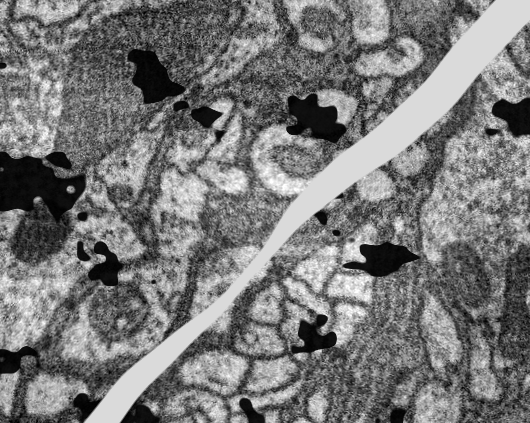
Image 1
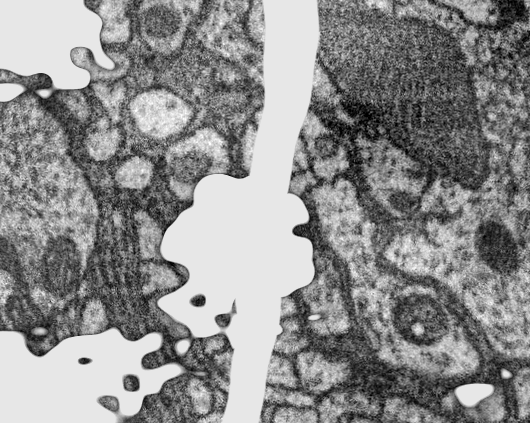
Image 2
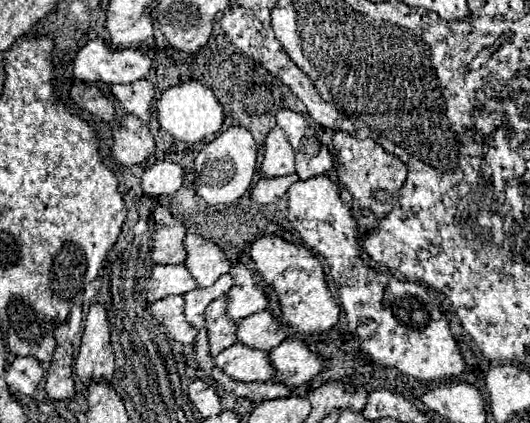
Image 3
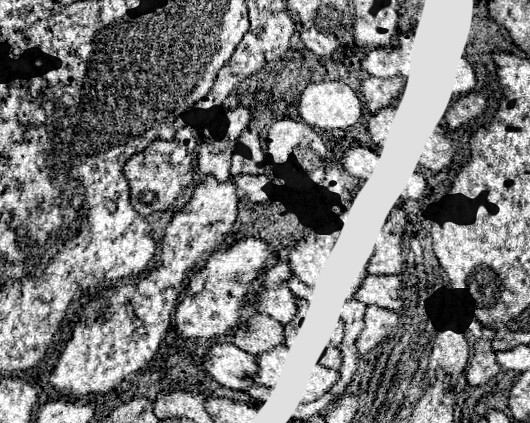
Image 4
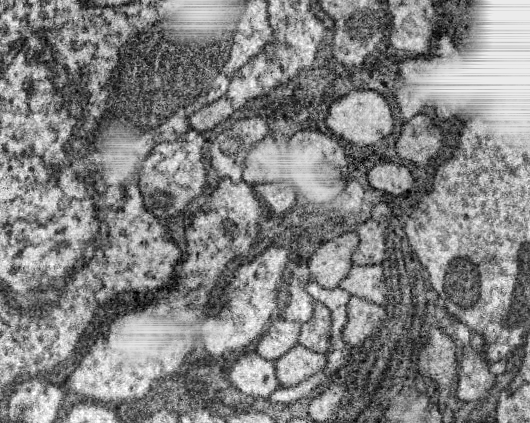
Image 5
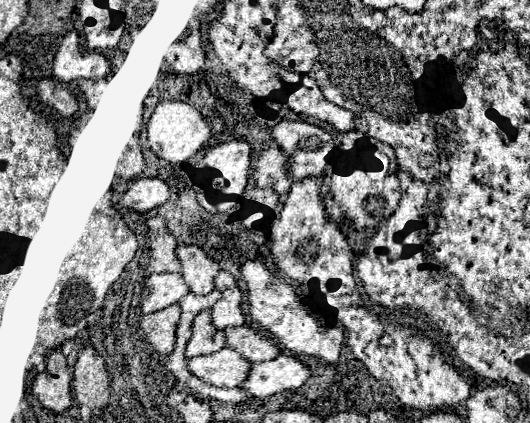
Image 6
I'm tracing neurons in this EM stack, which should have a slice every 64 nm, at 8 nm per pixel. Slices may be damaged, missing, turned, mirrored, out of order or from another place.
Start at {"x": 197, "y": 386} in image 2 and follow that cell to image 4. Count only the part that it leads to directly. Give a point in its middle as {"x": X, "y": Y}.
{"x": 337, "y": 421}

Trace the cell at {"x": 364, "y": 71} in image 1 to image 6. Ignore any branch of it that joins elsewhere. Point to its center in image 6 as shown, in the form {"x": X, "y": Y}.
{"x": 70, "y": 64}

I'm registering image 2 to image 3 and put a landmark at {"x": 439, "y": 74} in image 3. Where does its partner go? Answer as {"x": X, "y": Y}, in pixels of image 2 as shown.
{"x": 461, "y": 74}

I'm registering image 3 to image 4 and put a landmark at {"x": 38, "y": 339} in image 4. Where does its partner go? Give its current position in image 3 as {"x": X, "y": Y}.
{"x": 478, "y": 336}

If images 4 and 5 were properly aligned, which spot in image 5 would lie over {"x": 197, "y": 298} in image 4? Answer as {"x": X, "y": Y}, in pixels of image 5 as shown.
{"x": 220, "y": 305}

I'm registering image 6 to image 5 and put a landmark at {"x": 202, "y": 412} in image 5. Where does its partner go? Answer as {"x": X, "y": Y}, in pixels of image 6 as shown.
{"x": 349, "y": 406}

